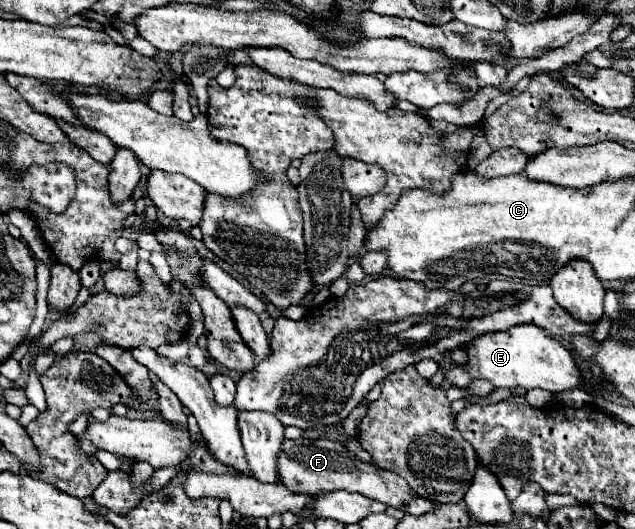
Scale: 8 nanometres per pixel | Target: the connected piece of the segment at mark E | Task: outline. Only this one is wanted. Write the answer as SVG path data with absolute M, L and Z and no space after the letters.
M531 324L513 326L505 332L481 334L469 346L467 356L469 356L469 362L465 366L455 366L449 360L449 356L443 354L441 366L451 386L467 388L471 380L489 380L497 388L515 388L515 386L521 386L525 390L541 388L553 394L573 390L573 388L581 388L587 392L595 390L593 386L583 384L579 366L575 364L571 352L565 346L561 346L557 340L545 336L543 328L537 328Z

